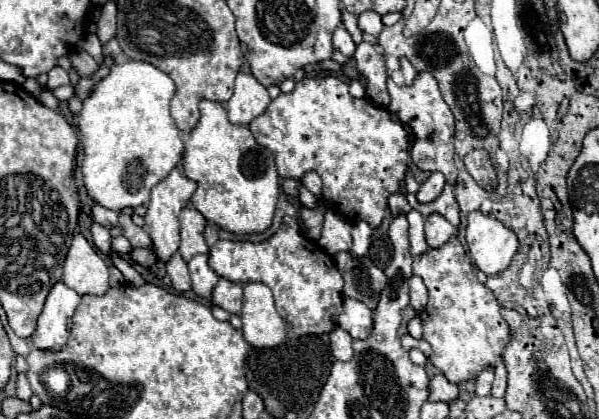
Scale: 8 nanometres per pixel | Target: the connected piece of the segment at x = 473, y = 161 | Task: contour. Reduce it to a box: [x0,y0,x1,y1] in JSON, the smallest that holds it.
[465,150,497,190]

